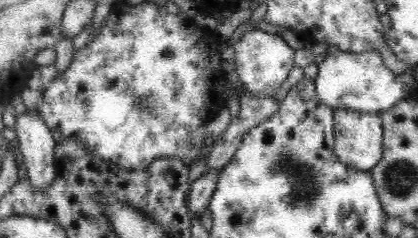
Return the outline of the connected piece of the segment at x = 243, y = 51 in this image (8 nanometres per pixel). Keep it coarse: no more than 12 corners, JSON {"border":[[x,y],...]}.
{"border":[[260,29],[234,44],[236,72],[253,97],[271,97],[295,50]]}

